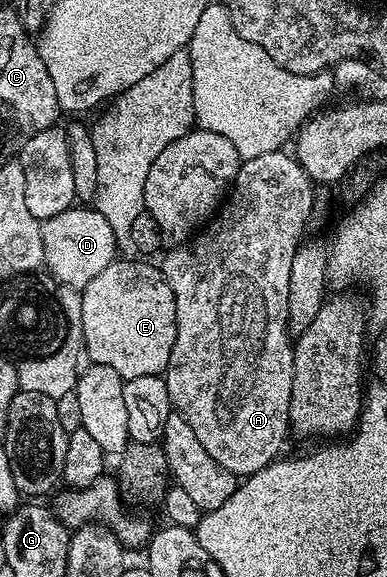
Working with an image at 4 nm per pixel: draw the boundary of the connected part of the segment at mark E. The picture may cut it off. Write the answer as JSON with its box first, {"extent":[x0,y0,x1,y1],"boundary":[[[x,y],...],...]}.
{"extent":[81,259,175,381],"boundary":[[[115,259],[81,290],[85,354],[90,363],[112,367],[124,381],[163,374],[175,347],[175,295],[155,264],[135,260]]]}

